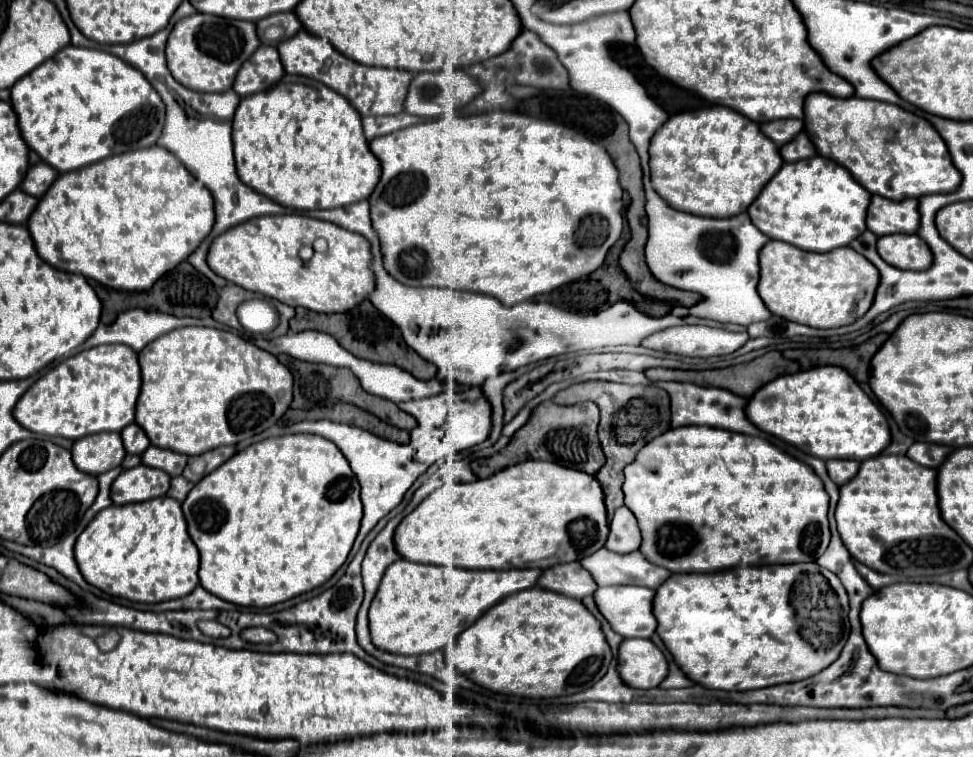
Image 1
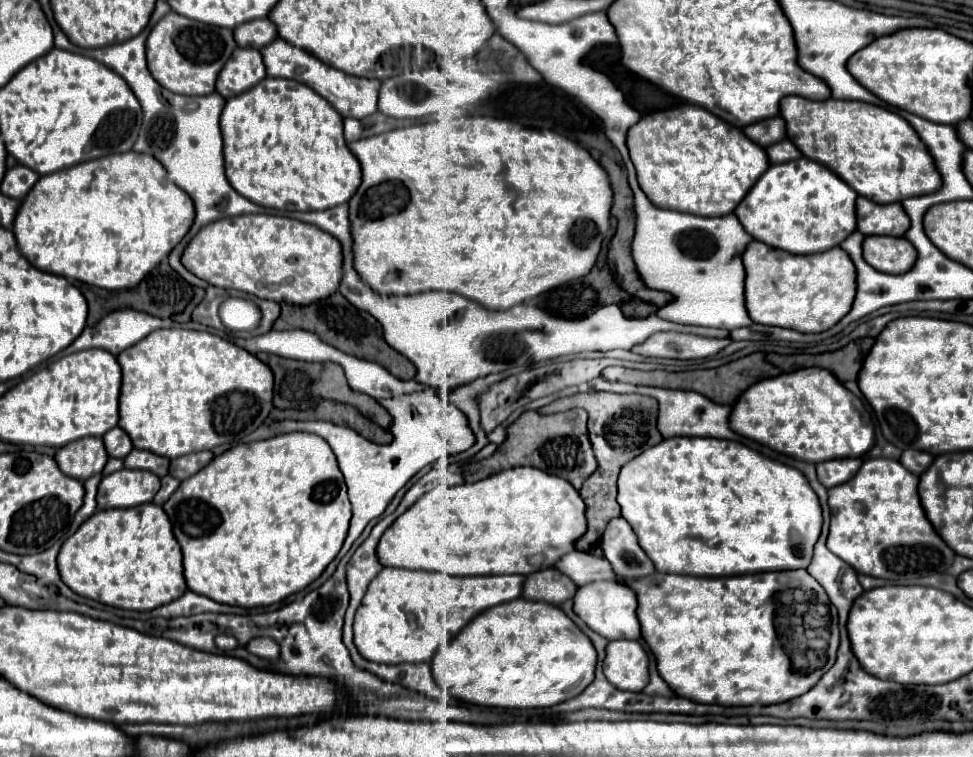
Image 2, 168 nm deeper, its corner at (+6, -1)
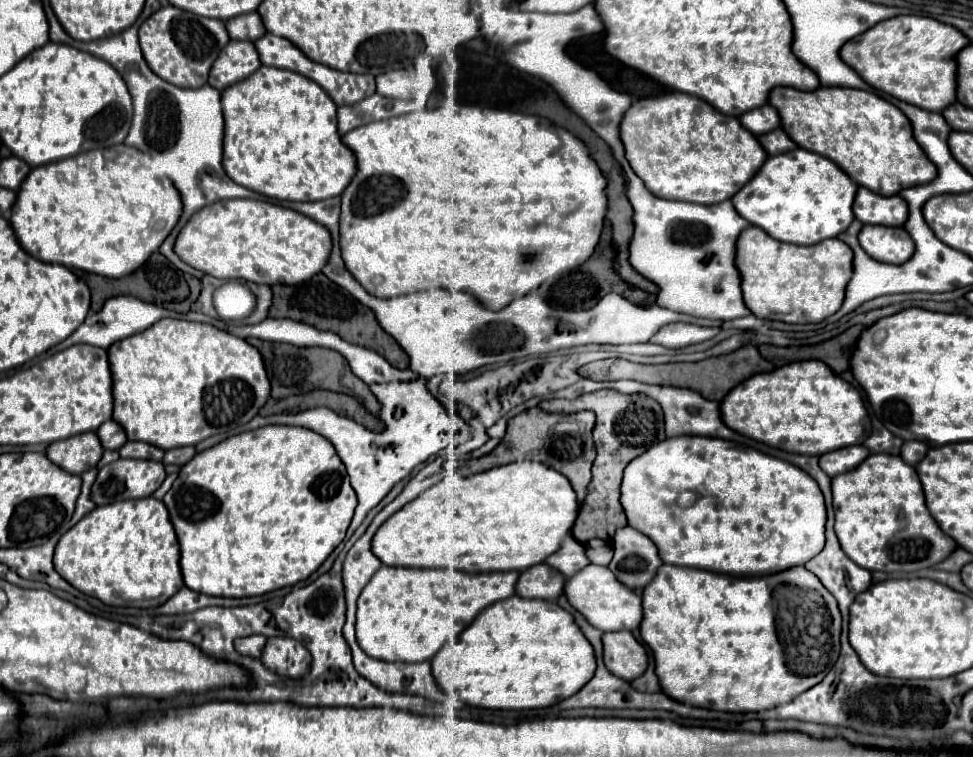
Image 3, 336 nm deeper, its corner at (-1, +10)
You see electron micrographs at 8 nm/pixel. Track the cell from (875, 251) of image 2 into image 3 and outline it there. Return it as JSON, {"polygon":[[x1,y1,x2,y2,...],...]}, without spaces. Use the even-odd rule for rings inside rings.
{"polygon":[[863,226,859,232,859,242,869,256,891,264,903,264,915,252,915,244,905,228]]}

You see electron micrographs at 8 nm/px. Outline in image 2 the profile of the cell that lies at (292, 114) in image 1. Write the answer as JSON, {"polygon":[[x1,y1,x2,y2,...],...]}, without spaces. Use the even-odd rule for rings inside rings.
{"polygon":[[266,77,242,95,230,97,220,115,224,169,230,185,256,205,280,211,322,211,346,203,360,185,362,169,342,135,342,117,316,91,298,81]]}

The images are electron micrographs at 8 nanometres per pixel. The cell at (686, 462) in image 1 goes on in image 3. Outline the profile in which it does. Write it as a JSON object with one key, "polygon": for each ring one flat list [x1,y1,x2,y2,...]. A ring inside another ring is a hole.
{"polygon":[[675,436,675,438,665,438,663,442,651,446,647,452,643,452,641,456,633,458,627,464,623,484,621,484,621,504,625,508,627,522,653,540,665,564,703,568,703,570,723,572,723,574,733,574,733,576,761,576,761,574,775,574,793,566,803,566,813,556,817,556,825,546,827,516,825,516,825,502,821,496,821,490,817,488,817,482,811,476,805,476,801,468,793,468,789,462,781,458,763,454,745,444,733,444,733,440,717,440,717,438,707,438,707,436]]}

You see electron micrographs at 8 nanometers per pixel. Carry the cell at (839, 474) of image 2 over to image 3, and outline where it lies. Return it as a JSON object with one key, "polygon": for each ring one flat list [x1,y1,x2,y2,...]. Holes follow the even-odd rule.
{"polygon":[[859,444,859,446,847,446,847,448,839,448,833,452,827,452,819,458,819,466,823,468,823,472,827,476,837,476,843,472,849,472,853,468,857,468,865,458,869,456,869,450]]}

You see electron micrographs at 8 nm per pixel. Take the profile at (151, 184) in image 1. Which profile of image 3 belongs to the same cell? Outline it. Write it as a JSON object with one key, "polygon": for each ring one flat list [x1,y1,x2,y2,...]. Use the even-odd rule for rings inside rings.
{"polygon":[[119,144,113,148,103,148,103,150,89,150,89,152,81,152,73,158,65,158,59,162,51,162,45,166,37,166,29,172,29,176,25,178,25,182,21,184,19,192,17,192,17,202,13,204,11,210,11,226,15,230,15,236,21,244,21,248,25,252,29,252,33,258,43,260,43,262,53,262,53,264,63,264,67,268,81,268,85,272,93,272,99,276,107,276,107,278,121,278,121,276,129,276,131,272,135,272,139,266,143,266,147,262,147,258,159,250,159,246,163,244,165,236,169,236,169,232,177,226,181,218,181,194,177,192,175,184,167,178,167,176,157,176,155,168,153,168,153,160,147,152,141,152,137,148,131,148,127,144]]}

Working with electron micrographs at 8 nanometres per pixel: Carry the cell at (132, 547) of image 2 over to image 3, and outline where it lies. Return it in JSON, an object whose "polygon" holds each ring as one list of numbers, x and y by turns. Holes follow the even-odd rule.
{"polygon":[[153,496,91,510,61,536,53,564,69,584,109,606,161,606,183,586,175,528,165,504]]}

